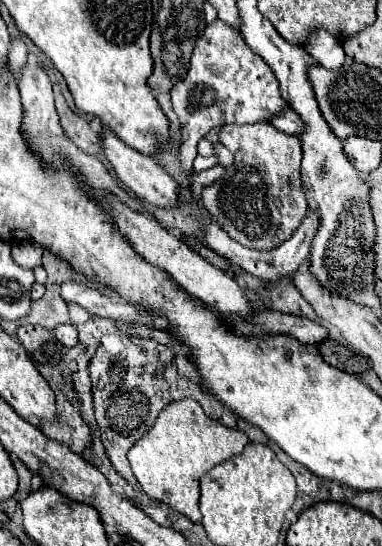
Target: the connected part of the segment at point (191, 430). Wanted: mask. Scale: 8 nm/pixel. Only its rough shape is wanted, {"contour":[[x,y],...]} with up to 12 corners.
{"contour":[[195,399],[127,453],[149,499],[201,523],[199,479],[247,435]]}

